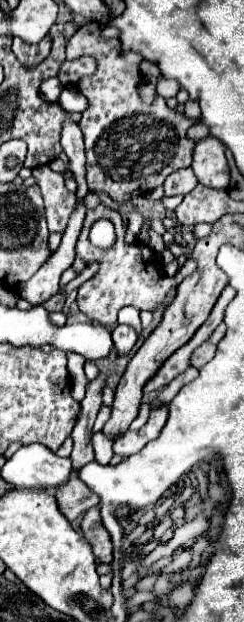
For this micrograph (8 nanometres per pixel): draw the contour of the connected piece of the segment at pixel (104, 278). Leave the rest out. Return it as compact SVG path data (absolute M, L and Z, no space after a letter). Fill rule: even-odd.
M99 204L95 210L87 210L83 230L81 230L79 240L77 240L77 246L75 246L75 258L85 260L87 266L93 264L93 262L99 264L97 274L93 278L89 278L81 286L81 290L79 290L79 308L81 308L81 312L87 318L91 318L93 322L99 322L103 326L109 326L109 328L117 324L117 312L121 308L125 308L125 306L135 306L139 310L153 312L167 298L167 294L197 268L197 264L193 260L187 260L176 276L163 276L163 272L161 272L161 268L157 264L155 252L147 244L141 244L141 242L127 244L123 240L125 234L127 234L127 224L123 222L121 214L117 210L107 208L105 204ZM99 218L109 218L115 224L117 244L111 250L99 250L99 248L91 246L89 240L87 240L87 234L89 234L91 224L95 220L99 220ZM157 290L159 290L159 294L157 294Z

